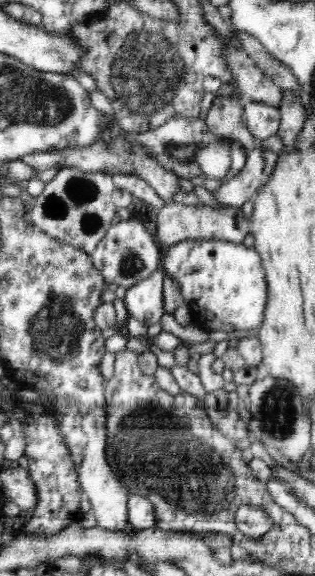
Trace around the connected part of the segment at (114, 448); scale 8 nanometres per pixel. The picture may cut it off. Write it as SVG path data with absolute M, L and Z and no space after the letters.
M130 350L121 351L115 353L115 363L114 363L114 373L113 376L105 382L104 384L104 395L105 395L105 406L107 417L107 446L106 455L107 462L110 464L110 469L114 472L114 475L118 477L121 484L128 489L131 494L137 494L147 497L153 508L155 509L155 527L161 528L162 530L173 530L174 532L195 532L196 534L209 534L209 533L228 533L229 534L239 534L235 532L237 530L235 511L241 505L247 506L257 506L265 510L265 494L267 494L267 488L263 486L257 479L253 476L253 471L251 467L242 457L238 454L236 450L228 451L228 454L223 456L220 452L216 452L209 447L209 426L205 424L207 420L207 413L205 414L205 409L203 408L203 401L195 398L192 394L188 392L180 393L179 395L173 397L173 395L167 395L167 393L159 387L159 384L155 381L154 375L145 375L140 369L137 363L137 354L131 352Z

